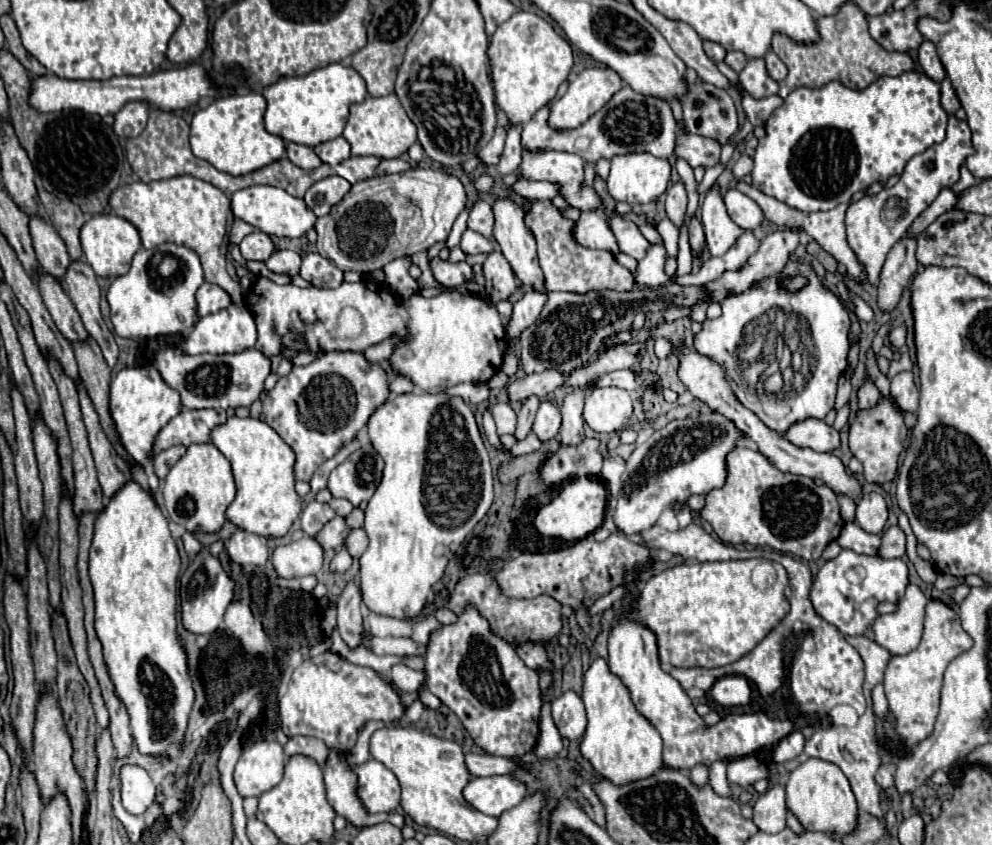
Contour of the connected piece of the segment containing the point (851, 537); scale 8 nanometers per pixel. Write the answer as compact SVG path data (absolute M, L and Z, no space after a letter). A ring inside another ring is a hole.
M846 523L844 529L840 531L836 543L842 549L850 549L854 553L862 555L876 555L876 549L880 545L880 535L866 533L858 523Z

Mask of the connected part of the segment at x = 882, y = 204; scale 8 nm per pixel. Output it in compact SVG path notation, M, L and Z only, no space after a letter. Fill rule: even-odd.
M950 115L946 127L946 139L942 143L936 143L934 147L928 147L922 155L910 159L906 171L902 173L900 181L894 187L884 189L876 195L864 195L862 199L852 201L848 205L846 209L848 245L858 255L860 263L866 267L868 285L878 283L878 275L882 271L888 251L902 235L906 235L912 221L938 197L938 193L944 187L952 187L960 179L960 165L972 151L974 149L970 143L968 123Z

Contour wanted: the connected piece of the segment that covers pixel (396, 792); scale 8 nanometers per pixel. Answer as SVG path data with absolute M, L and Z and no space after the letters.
M374 759L352 769L358 773L358 795L370 813L388 813L400 805L400 785L390 769Z

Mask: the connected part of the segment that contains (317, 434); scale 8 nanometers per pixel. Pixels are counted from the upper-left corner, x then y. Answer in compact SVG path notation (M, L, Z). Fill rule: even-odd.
M330 351L316 357L306 367L292 367L292 371L278 379L276 387L264 399L264 421L292 447L296 455L296 481L310 481L312 473L344 445L352 443L356 433L368 423L374 407L388 399L388 379L382 367L366 363L360 353ZM352 385L354 395L348 393Z

